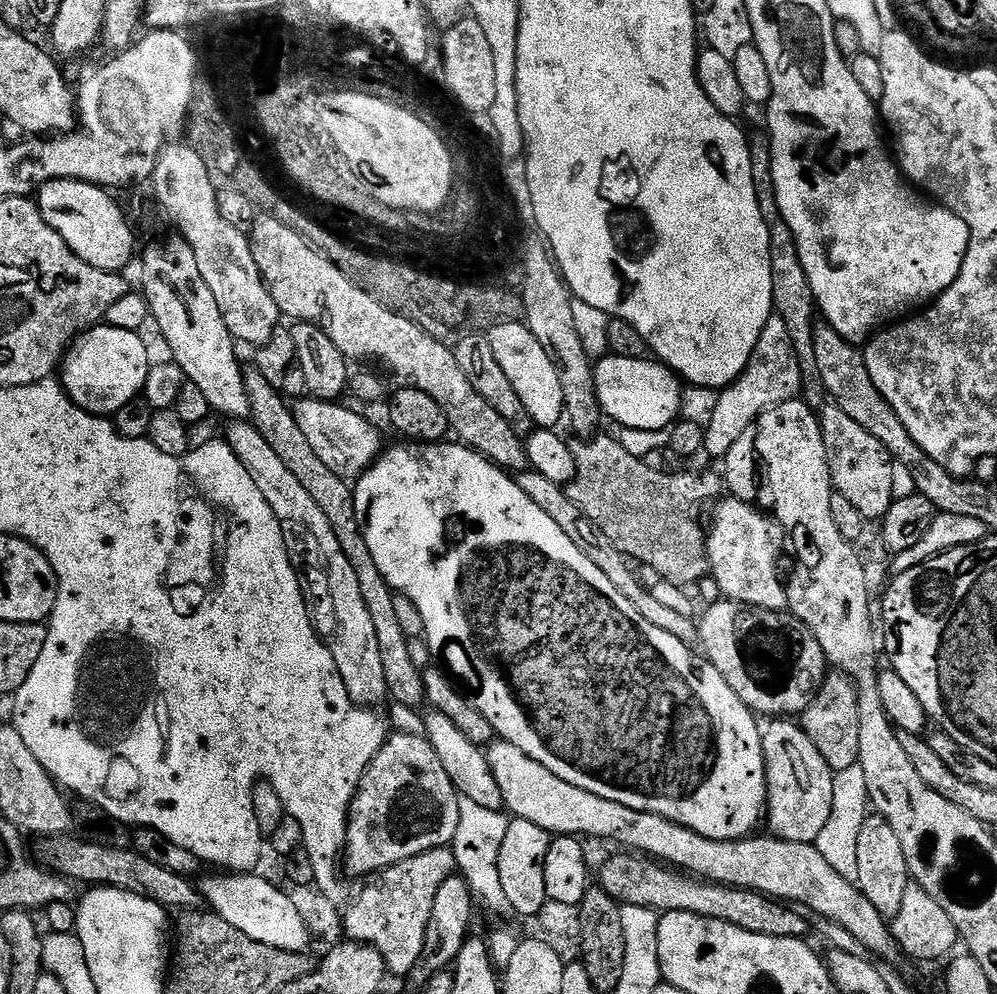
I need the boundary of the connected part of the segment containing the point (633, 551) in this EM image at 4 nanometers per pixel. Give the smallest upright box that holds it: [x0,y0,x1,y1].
[566,435,721,586]

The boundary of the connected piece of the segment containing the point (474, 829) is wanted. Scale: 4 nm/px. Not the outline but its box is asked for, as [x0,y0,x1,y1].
[451,797,509,908]

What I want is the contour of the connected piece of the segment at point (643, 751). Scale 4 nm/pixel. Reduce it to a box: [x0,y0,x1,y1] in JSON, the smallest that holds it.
[354,442,768,840]

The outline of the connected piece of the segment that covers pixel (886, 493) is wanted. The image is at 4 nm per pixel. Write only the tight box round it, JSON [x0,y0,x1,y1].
[819,403,894,521]

